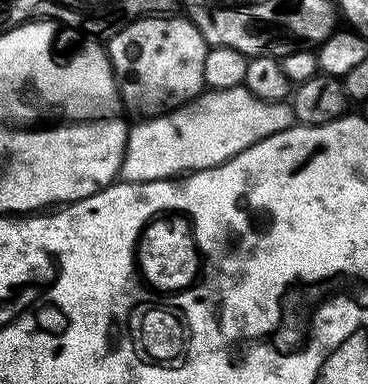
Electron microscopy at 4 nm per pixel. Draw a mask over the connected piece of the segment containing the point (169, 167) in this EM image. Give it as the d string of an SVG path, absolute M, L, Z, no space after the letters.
M244 86L218 92L209 90L182 108L175 108L164 116L142 119L137 125L132 125L120 175L126 181L142 184L214 168L263 138L282 132L294 120L293 109L288 103L268 104L266 100L252 96Z

